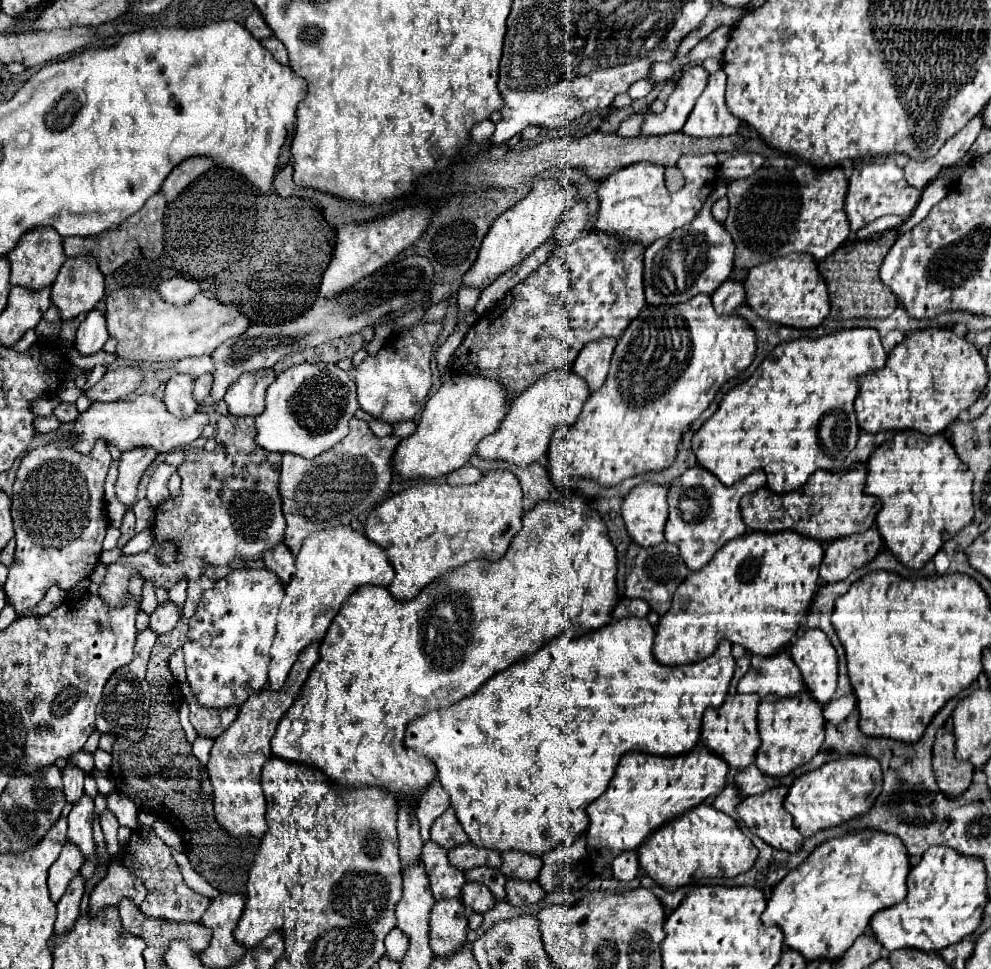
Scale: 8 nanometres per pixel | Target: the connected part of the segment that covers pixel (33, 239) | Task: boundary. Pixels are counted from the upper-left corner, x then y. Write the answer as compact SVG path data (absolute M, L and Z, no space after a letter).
M38 228L34 232L28 232L22 236L22 240L16 244L16 248L6 256L10 260L10 284L12 286L22 286L28 290L42 290L50 286L56 276L60 266L66 260L66 254L62 252L62 238L56 234L52 228Z

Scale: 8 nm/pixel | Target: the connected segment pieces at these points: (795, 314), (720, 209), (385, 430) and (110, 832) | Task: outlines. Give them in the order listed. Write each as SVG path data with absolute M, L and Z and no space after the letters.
M790 254L752 268L744 280L746 304L762 318L790 328L816 328L828 318L830 302L824 280L818 274L816 260L810 254Z
M720 198L714 206L712 206L712 216L716 222L724 222L726 220L726 214L728 214L728 198Z
M372 420L372 422L368 422L368 426L370 426L370 432L372 432L374 436L378 436L378 438L382 438L382 436L390 436L390 434L392 434L392 426L386 424L386 422Z
M104 810L100 814L100 824L102 824L102 832L104 832L106 850L114 858L118 854L118 840L116 840L116 834L118 834L118 828L120 828L118 820L116 820L116 816L110 810Z

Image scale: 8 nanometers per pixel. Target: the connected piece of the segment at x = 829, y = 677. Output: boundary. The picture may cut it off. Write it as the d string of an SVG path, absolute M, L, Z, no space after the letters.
M806 630L790 648L794 664L800 668L810 696L818 704L828 704L838 682L836 650L822 630Z

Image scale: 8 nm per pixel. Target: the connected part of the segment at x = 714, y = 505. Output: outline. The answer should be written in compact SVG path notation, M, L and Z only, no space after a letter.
M694 466L672 482L672 486L668 488L670 516L664 534L668 542L678 546L680 556L690 570L700 570L702 566L706 566L728 540L734 540L736 536L746 532L738 502L744 494L762 488L764 480L766 480L764 472L756 470L744 480L738 480L732 486L724 486L708 470L704 470L702 466Z

